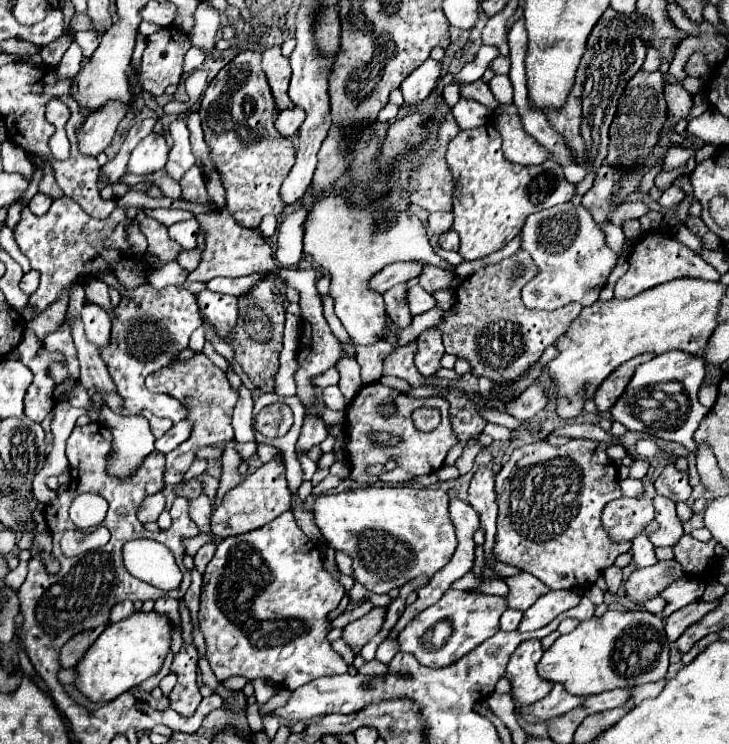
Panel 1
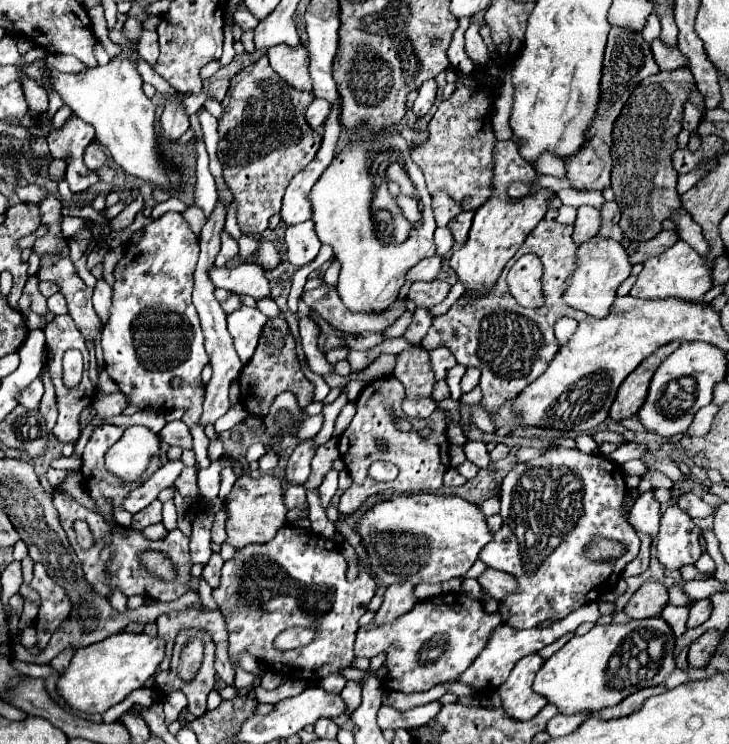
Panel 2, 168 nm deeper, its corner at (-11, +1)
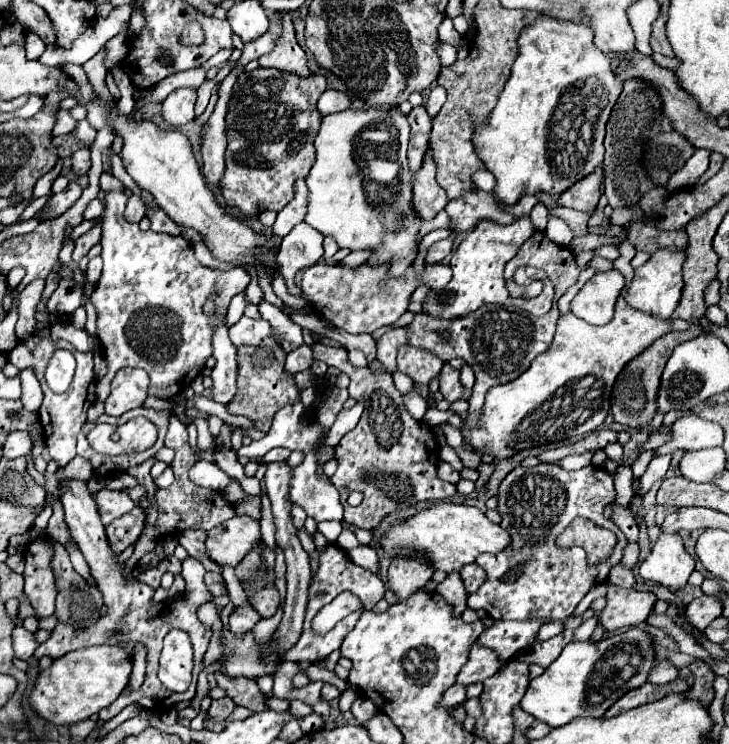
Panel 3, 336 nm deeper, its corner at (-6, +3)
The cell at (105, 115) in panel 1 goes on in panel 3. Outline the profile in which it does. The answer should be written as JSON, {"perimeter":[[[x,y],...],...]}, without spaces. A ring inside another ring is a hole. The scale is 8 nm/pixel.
{"perimeter":[[[78,149],[74,155],[72,155],[72,171],[76,175],[86,175],[90,169],[90,149]]]}

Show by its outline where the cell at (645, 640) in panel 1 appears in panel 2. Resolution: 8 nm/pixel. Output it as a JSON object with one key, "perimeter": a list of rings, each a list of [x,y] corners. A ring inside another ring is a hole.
{"perimeter":[[[661,617],[631,619],[627,623],[595,625],[585,635],[571,637],[539,669],[533,689],[557,705],[561,713],[601,711],[627,695],[661,685],[675,671],[675,635]]]}

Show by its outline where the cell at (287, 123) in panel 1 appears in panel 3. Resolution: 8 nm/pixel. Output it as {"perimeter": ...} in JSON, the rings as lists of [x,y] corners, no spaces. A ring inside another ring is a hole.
{"perimeter":[[[328,89],[322,93],[322,97],[318,101],[318,111],[322,115],[330,115],[330,113],[338,113],[338,111],[348,109],[350,103],[352,103],[352,99],[346,93],[336,91],[336,89]]]}

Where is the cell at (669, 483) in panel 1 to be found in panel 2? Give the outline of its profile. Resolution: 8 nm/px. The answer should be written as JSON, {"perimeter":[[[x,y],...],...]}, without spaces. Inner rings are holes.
{"perimeter":[[[687,491],[687,493],[679,495],[677,505],[692,519],[703,519],[713,513],[713,507],[709,507],[709,505],[707,505],[699,495],[695,495],[693,491]]]}

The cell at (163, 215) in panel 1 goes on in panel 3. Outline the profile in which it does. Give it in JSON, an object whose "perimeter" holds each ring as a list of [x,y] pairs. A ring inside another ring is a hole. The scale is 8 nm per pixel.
{"perimeter":[[[104,173],[100,177],[100,189],[102,191],[110,191],[110,189],[120,189],[122,191],[122,183],[112,173]]]}

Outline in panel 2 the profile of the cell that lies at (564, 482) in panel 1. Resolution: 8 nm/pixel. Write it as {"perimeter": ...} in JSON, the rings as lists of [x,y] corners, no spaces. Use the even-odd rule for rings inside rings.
{"perimeter":[[[553,445],[537,459],[527,463],[517,463],[501,483],[501,517],[503,529],[495,533],[493,541],[487,543],[479,559],[493,569],[511,573],[519,581],[519,597],[507,597],[499,603],[503,613],[503,623],[515,629],[531,629],[543,619],[563,619],[577,607],[599,601],[605,593],[613,591],[625,565],[633,561],[639,553],[639,535],[635,527],[627,521],[627,485],[621,465],[611,461],[601,453],[583,453],[579,449],[567,449]],[[597,537],[615,539],[625,547],[625,553],[615,559],[589,559],[587,549]]]}

